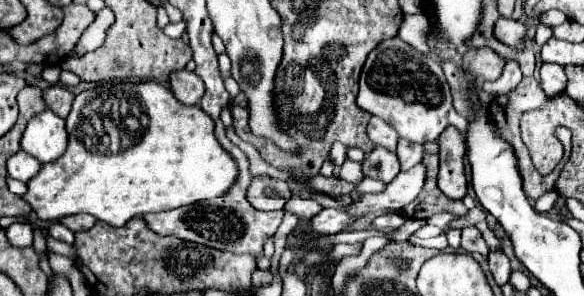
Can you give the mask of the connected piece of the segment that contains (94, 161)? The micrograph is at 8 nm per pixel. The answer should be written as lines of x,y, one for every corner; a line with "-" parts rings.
138,82
128,84
128,88
122,88
122,92
128,90
128,96
132,96
130,104
136,102
140,110
146,114
148,124
142,130
142,136
132,146
120,150
118,154
112,154
108,146
100,146
100,136
94,134
94,128
84,118
84,108
98,98
98,90
84,90
74,98
72,110
66,118
66,130
68,130
68,148
64,156
60,156
56,162
42,164
40,172
28,182
26,194
22,194
22,200
26,200
36,216
40,220
52,222
60,220
70,214
92,214
98,220
110,224
110,226
124,226
128,220
148,214
148,212
164,212
174,210
178,206
194,204
198,200
216,198
220,194
226,194
232,182
236,180
236,162
230,154
220,148
216,136
214,136
214,122
200,110
198,106
184,106
180,104
168,86
160,82

